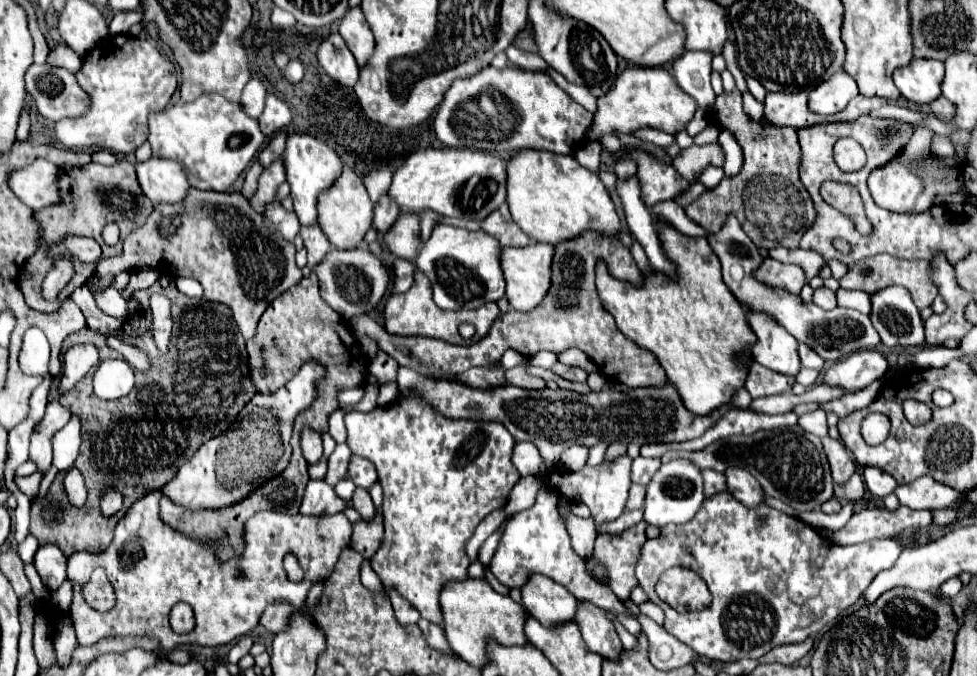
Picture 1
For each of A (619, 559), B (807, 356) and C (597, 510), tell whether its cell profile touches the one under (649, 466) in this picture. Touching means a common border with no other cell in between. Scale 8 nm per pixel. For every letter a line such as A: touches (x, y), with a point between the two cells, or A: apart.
A: apart
B: apart
C: touches (629, 472)

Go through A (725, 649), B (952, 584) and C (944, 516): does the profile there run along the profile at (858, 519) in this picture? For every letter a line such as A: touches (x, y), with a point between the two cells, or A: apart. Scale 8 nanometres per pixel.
A: touches (858, 543)
B: apart
C: touches (933, 517)

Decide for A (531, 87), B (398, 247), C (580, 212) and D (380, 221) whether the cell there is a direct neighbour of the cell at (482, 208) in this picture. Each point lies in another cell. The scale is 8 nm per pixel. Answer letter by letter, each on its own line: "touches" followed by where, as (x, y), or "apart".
A: touches (474, 150)
B: touches (410, 214)
C: touches (505, 179)
D: touches (393, 203)

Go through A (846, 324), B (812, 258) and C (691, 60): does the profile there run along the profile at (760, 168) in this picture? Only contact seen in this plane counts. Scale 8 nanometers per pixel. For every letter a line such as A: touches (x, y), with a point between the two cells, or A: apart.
A: touches (740, 227)
B: touches (784, 247)
C: touches (714, 104)

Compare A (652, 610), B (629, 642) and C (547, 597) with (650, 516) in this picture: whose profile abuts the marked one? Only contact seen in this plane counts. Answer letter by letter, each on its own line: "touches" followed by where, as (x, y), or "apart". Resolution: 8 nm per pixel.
A: apart
B: apart
C: apart

